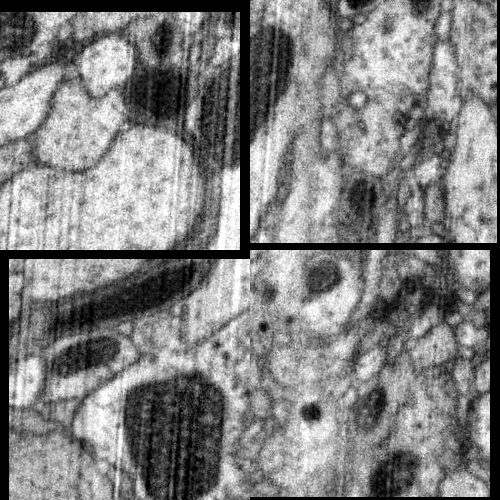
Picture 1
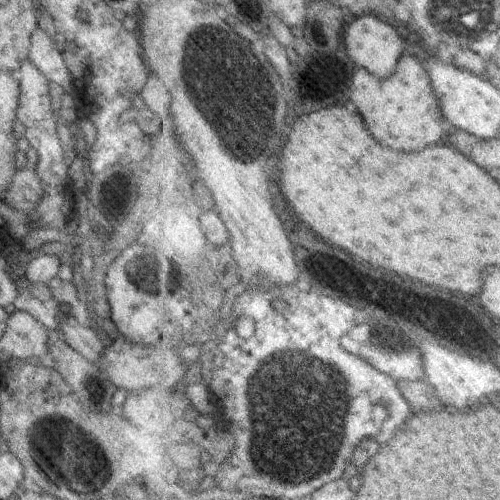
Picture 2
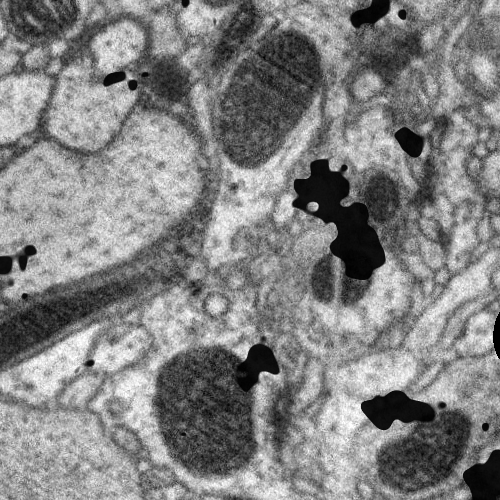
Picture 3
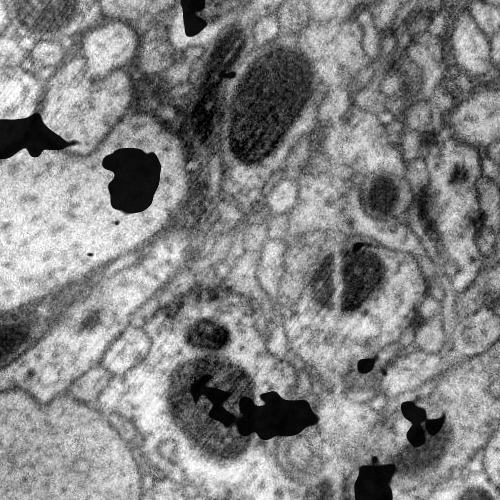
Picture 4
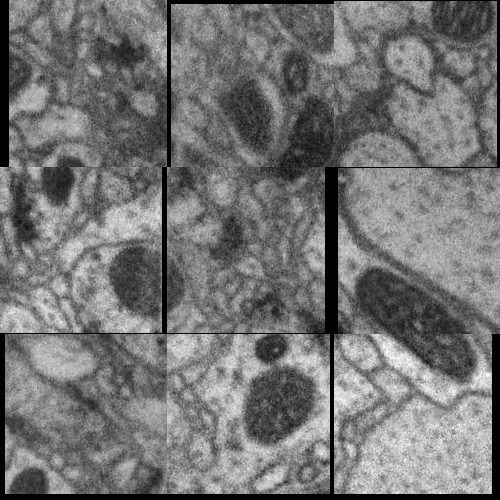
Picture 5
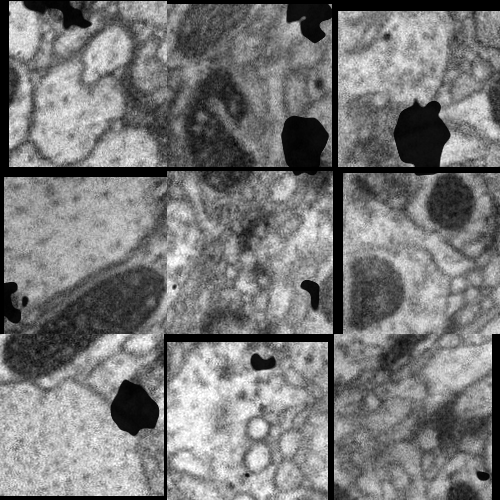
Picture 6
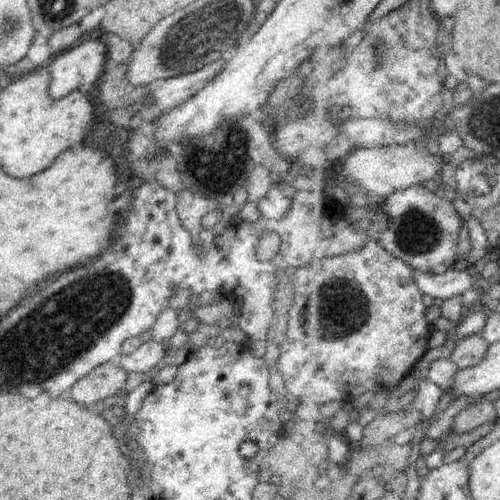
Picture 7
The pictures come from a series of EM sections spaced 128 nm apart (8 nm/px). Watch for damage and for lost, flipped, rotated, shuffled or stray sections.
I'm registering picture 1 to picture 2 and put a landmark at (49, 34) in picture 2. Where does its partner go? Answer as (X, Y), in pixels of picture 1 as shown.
(424, 40)

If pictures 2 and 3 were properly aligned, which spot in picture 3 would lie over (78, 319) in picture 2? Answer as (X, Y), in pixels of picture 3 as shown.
(421, 319)

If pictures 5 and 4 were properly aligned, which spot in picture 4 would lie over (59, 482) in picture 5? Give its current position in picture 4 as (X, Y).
(443, 494)

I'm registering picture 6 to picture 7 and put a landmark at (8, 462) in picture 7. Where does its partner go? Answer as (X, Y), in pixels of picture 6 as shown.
(32, 449)

